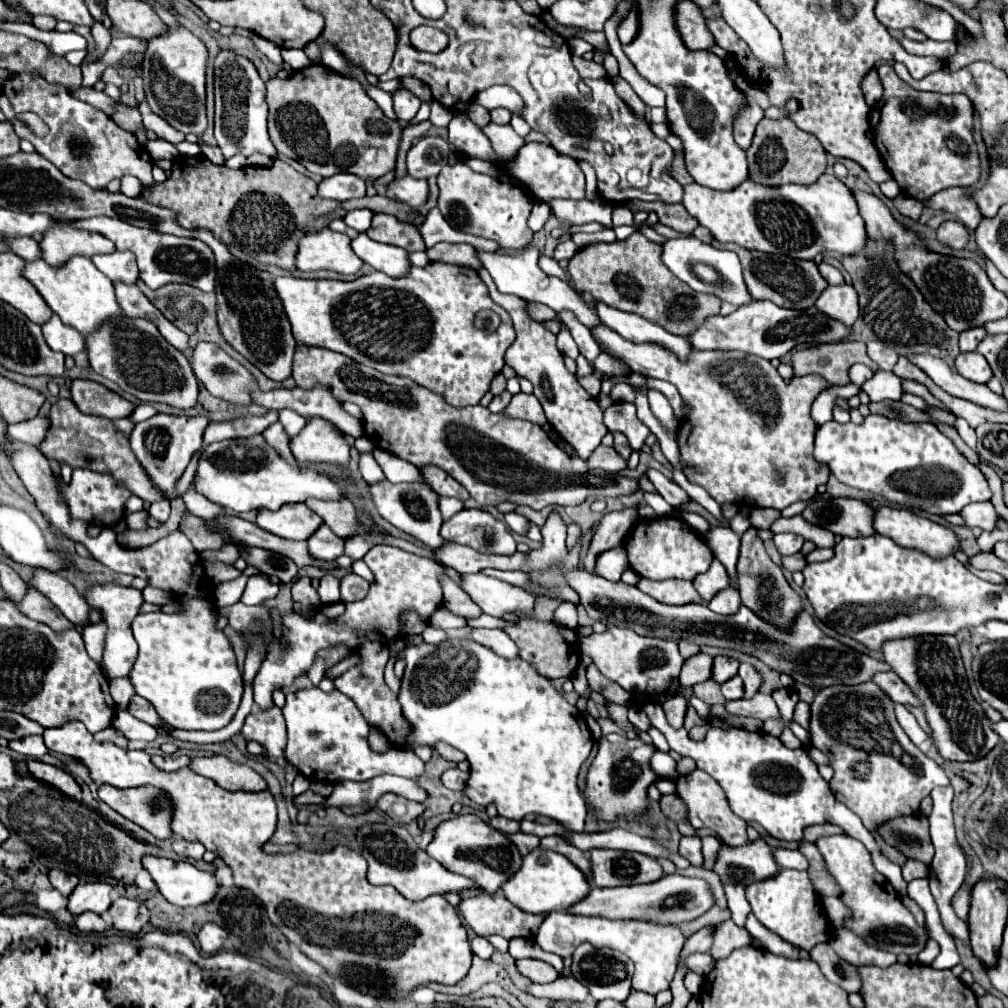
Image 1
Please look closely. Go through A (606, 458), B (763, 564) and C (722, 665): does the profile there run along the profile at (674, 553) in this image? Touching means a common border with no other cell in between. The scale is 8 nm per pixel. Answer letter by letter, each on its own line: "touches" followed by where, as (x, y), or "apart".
A: apart
B: apart
C: apart

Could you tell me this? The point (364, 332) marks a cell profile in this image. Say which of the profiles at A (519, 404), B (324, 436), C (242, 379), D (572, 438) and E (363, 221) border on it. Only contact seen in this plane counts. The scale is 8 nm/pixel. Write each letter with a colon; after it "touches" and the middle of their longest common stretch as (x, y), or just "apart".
A: apart
B: apart
C: apart
D: touches (502, 308)
E: apart

